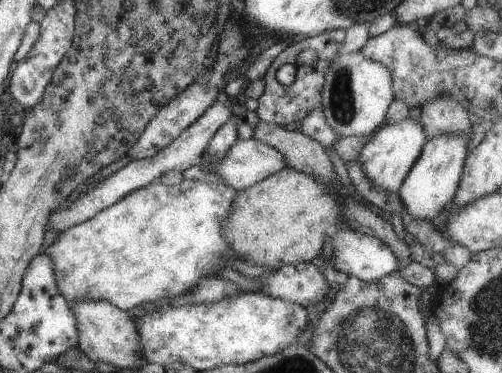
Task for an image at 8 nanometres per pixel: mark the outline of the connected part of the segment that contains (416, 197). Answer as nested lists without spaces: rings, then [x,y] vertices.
[[[442,134],[427,140],[419,157],[398,187],[398,197],[405,211],[415,219],[433,222],[452,202],[464,164],[466,143],[469,138]]]

